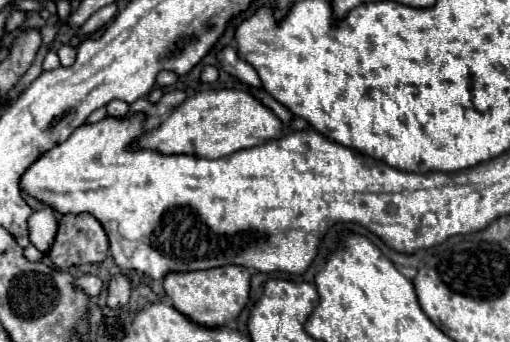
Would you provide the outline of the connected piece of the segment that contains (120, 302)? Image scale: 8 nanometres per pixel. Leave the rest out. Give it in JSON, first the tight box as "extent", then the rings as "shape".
{"extent":[108,274,130,310],"shape":[[[122,274],[114,276],[108,286],[108,306],[112,310],[120,310],[128,306],[128,298],[130,298],[130,280]]]}

